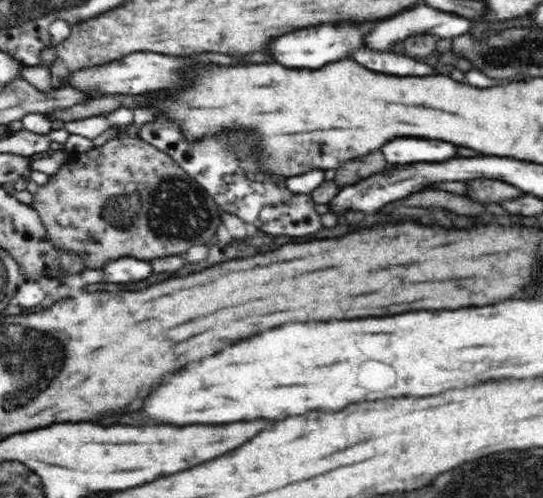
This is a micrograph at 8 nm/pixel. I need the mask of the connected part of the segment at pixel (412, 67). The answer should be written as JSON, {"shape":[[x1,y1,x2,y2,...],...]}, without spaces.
{"shape":[[362,48,355,51,350,57,363,67,386,75,421,77,435,73,435,65,430,66,424,62,417,62,413,58,395,52,383,53]]}

